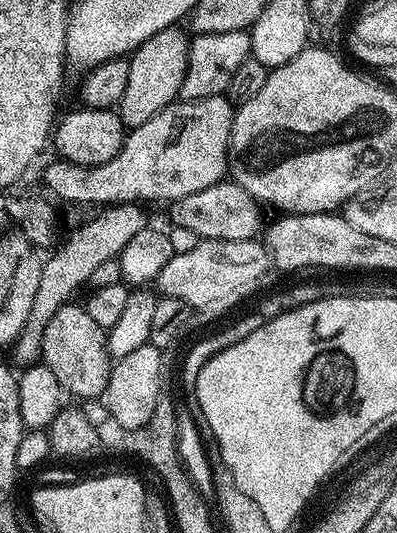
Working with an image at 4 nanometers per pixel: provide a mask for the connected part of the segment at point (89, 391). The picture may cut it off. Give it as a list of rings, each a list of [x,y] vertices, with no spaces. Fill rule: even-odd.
[[[76,305],[58,308],[58,312],[50,316],[42,336],[40,358],[43,365],[48,366],[54,376],[58,376],[58,384],[67,393],[69,390],[80,398],[99,399],[108,383],[110,369],[106,330],[94,322],[83,305]]]

